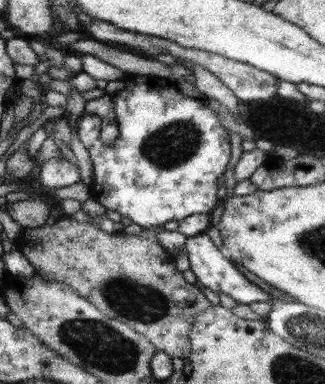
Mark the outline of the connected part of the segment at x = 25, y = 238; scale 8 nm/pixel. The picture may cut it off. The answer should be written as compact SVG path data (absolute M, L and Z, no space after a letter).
M64 216L56 219L53 225L22 227L17 243L18 249L37 271L36 274L71 286L100 312L107 314L108 318L119 319L120 322L127 323L136 332L143 334L157 350L164 352L170 359L185 359L190 355L188 333L195 316L213 305L200 289L184 279L182 271L174 267L172 257L162 247L156 234L153 227L143 229L137 235L104 232L95 224Z

